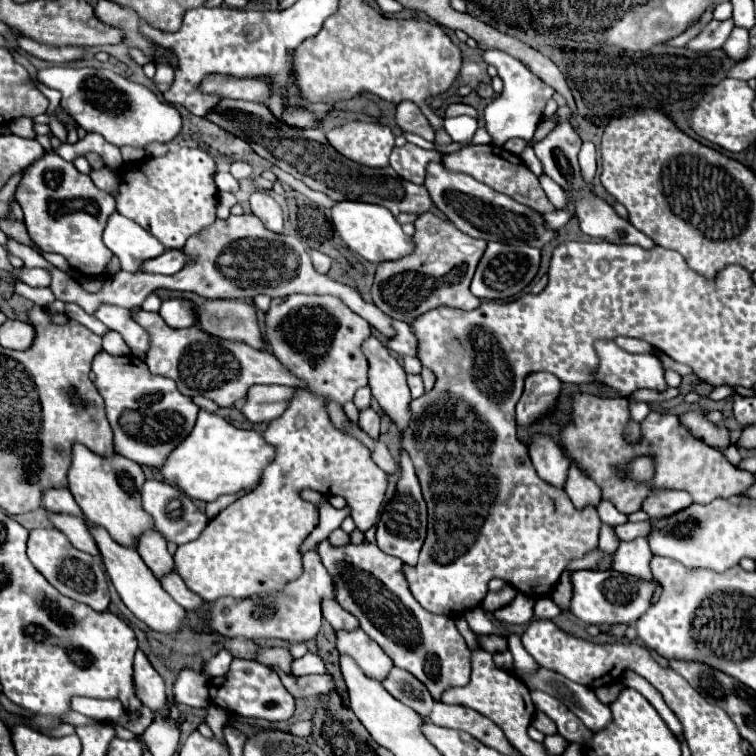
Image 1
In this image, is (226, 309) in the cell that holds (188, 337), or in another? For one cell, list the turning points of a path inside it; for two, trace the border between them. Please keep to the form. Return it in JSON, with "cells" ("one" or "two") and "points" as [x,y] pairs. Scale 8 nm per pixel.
{"cells":"two","points":[[194,325],[197,326],[199,330],[202,330],[202,333],[210,334],[212,337],[221,337],[230,341],[239,341],[257,350],[269,350]]}

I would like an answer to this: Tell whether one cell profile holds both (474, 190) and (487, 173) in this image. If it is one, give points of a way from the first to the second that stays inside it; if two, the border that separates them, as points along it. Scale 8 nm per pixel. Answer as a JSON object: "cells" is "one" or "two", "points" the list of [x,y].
{"cells":"two","points":[[444,165],[447,170],[467,173],[469,176],[473,176],[475,180],[479,180],[479,182],[490,186],[501,194],[506,194],[516,202]]}

